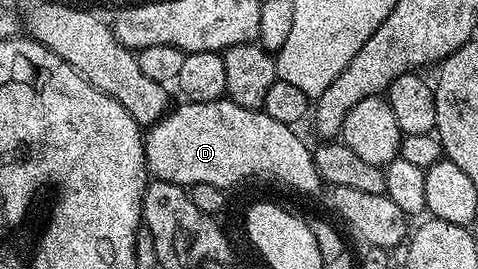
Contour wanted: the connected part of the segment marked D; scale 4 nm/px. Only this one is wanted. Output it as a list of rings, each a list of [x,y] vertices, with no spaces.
[[[231,101],[181,104],[147,128],[144,161],[153,180],[174,182],[184,188],[201,183],[231,189],[251,175],[269,175],[304,195],[322,187],[313,148],[308,148],[289,124],[274,121],[262,109],[251,111]]]

